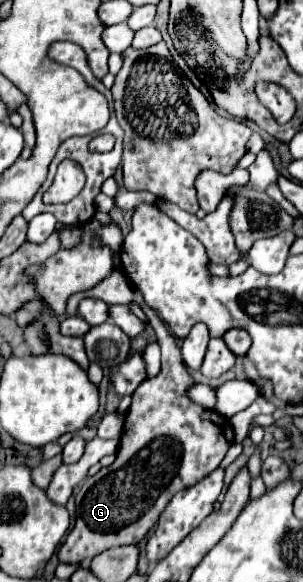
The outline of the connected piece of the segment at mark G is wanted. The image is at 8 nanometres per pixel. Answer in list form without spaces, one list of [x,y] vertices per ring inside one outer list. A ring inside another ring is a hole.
[[[112,271],[96,287],[82,293],[82,297],[102,299],[108,305],[138,303],[142,307],[142,311],[148,315],[150,325],[158,337],[160,347],[162,347],[162,369],[156,377],[148,379],[144,385],[140,385],[134,391],[132,405],[126,413],[124,433],[120,439],[120,449],[118,449],[116,461],[110,467],[102,467],[94,477],[88,477],[76,495],[76,525],[68,533],[66,541],[62,543],[62,547],[58,551],[60,563],[70,563],[70,565],[80,563],[80,561],[90,561],[98,553],[102,553],[110,547],[116,547],[116,545],[140,543],[148,535],[148,531],[156,525],[160,513],[166,509],[170,499],[178,491],[184,491],[184,489],[196,485],[200,479],[204,479],[208,473],[212,473],[220,465],[220,461],[224,459],[230,443],[234,441],[234,429],[228,421],[224,421],[224,417],[220,413],[204,409],[188,397],[188,389],[192,387],[194,379],[186,371],[186,365],[184,365],[182,355],[180,355],[180,347],[176,345],[176,337],[172,333],[168,333],[168,327],[144,303],[142,293],[120,271]]]

